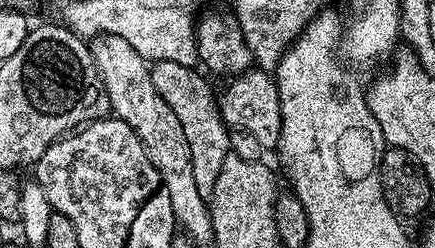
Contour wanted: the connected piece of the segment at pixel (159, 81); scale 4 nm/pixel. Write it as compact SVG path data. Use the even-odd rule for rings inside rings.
M169 58L163 59L158 66L154 65L149 75L159 96L163 96L167 108L171 108L171 112L175 112L179 119L179 124L183 124L183 136L187 136L187 144L191 148L191 168L195 172L195 184L199 184L201 194L208 195L223 167L224 158L231 150L230 131L220 110L213 111L215 94L207 83L201 82L200 76L191 67L184 66L181 62L172 62Z

